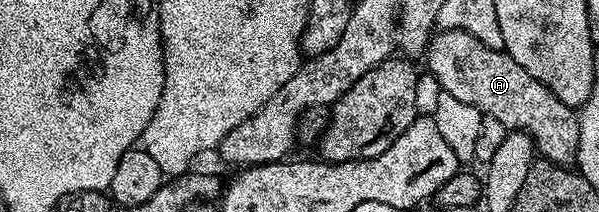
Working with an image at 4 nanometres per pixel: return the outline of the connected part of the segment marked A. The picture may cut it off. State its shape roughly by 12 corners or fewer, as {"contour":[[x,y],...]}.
{"contour":[[461,29],[428,43],[441,90],[571,166],[580,118]]}

